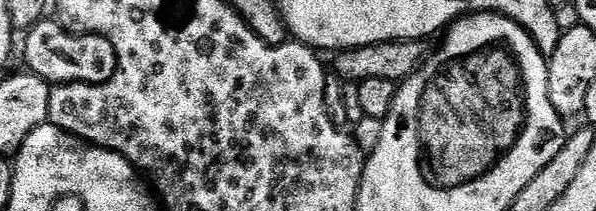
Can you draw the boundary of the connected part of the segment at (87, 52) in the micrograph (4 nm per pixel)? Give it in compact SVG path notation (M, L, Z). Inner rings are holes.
M42 18L24 33L25 64L30 73L42 76L50 85L106 84L117 73L117 51L105 36L69 31L56 19Z

